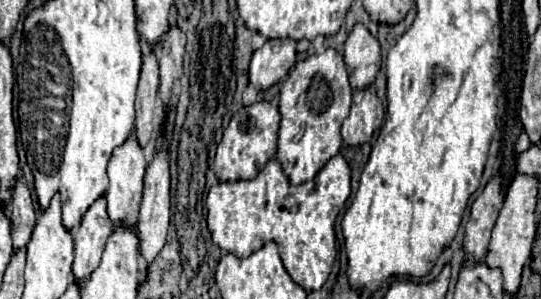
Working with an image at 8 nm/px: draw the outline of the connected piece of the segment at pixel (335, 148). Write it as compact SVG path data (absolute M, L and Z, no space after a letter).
M327 48L323 54L311 54L297 62L281 86L277 160L281 162L291 184L311 180L329 158L339 154L343 146L341 124L347 118L351 106L351 84L347 76L349 74L343 56L335 48Z

